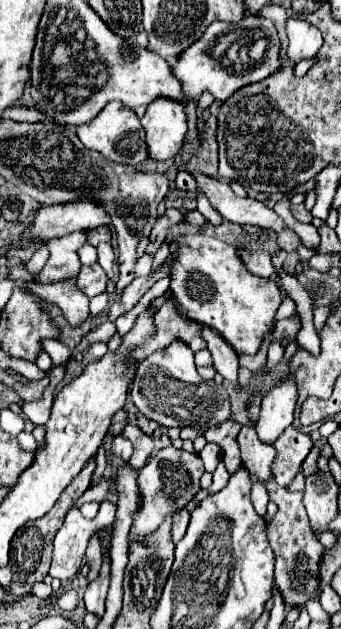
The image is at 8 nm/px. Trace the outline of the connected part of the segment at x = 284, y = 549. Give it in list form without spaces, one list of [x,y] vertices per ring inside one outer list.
[[[273,478],[265,480],[265,488],[269,492],[269,500],[277,504],[277,514],[267,526],[267,536],[269,544],[275,554],[275,582],[279,586],[279,592],[285,600],[285,606],[305,606],[309,598],[317,598],[319,590],[319,562],[323,556],[323,546],[317,540],[317,536],[309,530],[309,518],[303,508],[303,494],[301,492],[289,492],[281,488]]]

